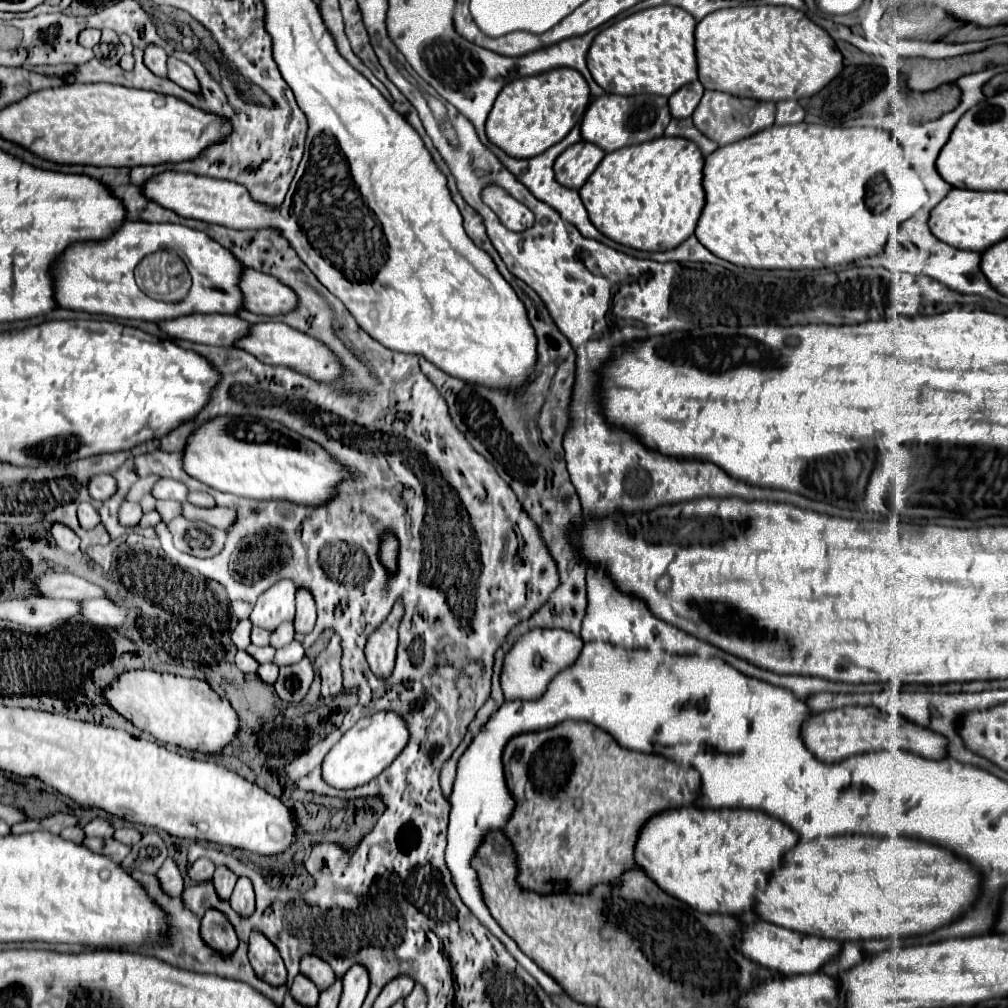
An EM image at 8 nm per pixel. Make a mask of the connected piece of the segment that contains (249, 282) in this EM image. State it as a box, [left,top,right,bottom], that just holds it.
[240,269,296,315]

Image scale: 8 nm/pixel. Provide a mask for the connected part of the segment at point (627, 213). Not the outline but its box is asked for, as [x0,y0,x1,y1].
[578,137,704,251]

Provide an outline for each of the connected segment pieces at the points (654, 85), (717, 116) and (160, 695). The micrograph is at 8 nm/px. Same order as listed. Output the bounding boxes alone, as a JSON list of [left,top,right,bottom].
[[586,5,698,97],[692,91,774,145],[104,671,238,753]]

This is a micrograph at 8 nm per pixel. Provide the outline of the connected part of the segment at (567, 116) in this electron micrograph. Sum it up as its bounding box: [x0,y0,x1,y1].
[486,69,590,159]

